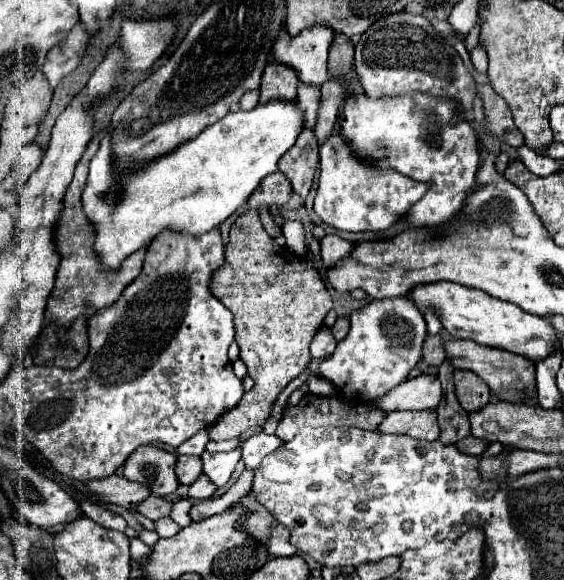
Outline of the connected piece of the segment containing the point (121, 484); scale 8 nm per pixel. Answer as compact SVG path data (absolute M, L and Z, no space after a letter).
M110 475L106 479L96 479L88 483L90 491L96 493L96 497L104 503L114 503L124 509L136 509L152 491L148 487L142 487L142 483L128 481L124 477Z

